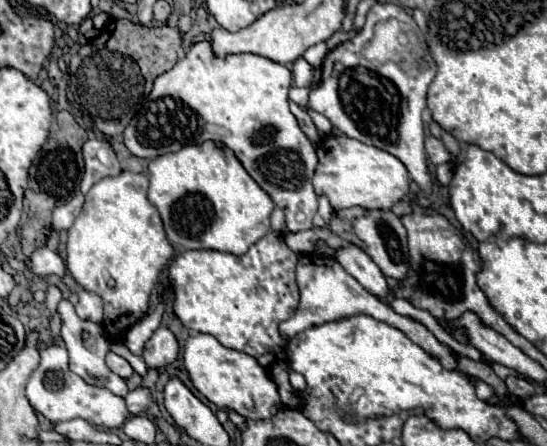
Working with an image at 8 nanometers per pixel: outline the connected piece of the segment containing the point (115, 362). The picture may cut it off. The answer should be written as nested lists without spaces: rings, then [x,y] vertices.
[[[107,353],[107,367],[115,373],[115,375],[119,375],[119,377],[123,377],[123,379],[129,379],[131,375],[133,375],[133,367],[123,359],[123,357],[119,357],[119,355],[115,355],[115,353]]]

